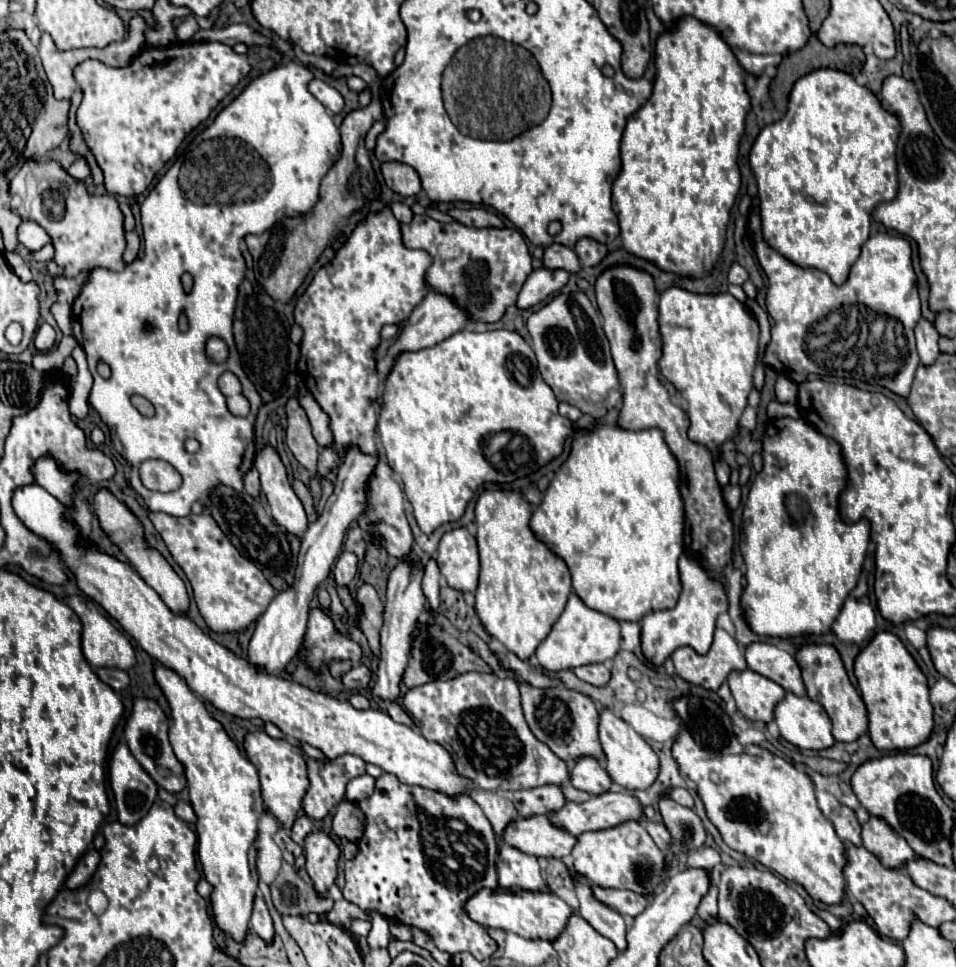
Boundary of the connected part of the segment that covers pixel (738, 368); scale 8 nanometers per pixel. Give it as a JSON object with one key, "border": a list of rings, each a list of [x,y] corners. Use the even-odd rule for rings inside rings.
{"border":[[[669,287],[659,301],[659,333],[663,343],[663,355],[659,359],[661,375],[673,383],[677,393],[687,401],[689,415],[689,439],[707,447],[713,455],[719,455],[719,447],[731,441],[739,429],[739,417],[747,407],[747,395],[753,387],[753,371],[757,363],[759,323],[749,315],[747,307],[729,293],[719,295],[695,295],[679,287]]]}

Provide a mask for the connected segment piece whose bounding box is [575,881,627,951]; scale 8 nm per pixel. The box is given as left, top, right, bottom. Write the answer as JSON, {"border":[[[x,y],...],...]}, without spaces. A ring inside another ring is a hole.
{"border":[[[575,881],[575,887],[577,887],[577,897],[579,897],[579,903],[581,903],[581,909],[579,909],[579,915],[597,931],[601,933],[603,937],[611,939],[617,947],[617,951],[625,951],[627,949],[627,941],[625,941],[625,921],[623,917],[605,907],[603,903],[599,903],[597,899],[593,899],[591,895],[591,889],[589,885],[583,885],[579,881]]]}

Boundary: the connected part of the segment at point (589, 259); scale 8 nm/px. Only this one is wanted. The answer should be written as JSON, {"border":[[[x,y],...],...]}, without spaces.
{"border":[[[581,239],[577,243],[577,247],[575,247],[575,253],[577,253],[579,261],[585,267],[595,267],[607,257],[607,245],[599,243],[599,241],[585,241],[585,239]]]}

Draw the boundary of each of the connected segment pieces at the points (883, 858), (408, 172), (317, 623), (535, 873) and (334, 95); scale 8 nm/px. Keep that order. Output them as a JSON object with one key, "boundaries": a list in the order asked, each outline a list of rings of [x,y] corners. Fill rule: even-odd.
{"boundaries":[[[[871,817],[869,823],[863,825],[861,837],[863,847],[873,853],[887,869],[903,869],[907,861],[917,857],[905,839],[901,839],[883,819]]],[[[397,161],[383,163],[381,173],[383,173],[387,187],[403,197],[417,195],[421,191],[421,181],[419,181],[417,171],[405,163],[397,163]]],[[[321,609],[309,611],[309,625],[307,625],[307,633],[303,639],[303,647],[305,647],[303,659],[313,669],[319,669],[319,665],[331,659],[359,661],[363,655],[359,643],[341,637],[335,631],[333,621]]],[[[503,845],[497,855],[497,873],[501,889],[517,891],[547,891],[535,855],[527,855],[511,845]]],[[[313,79],[313,81],[309,83],[309,91],[311,91],[331,113],[339,113],[339,111],[343,109],[343,95],[341,95],[335,87],[327,85],[325,81]]]]}

